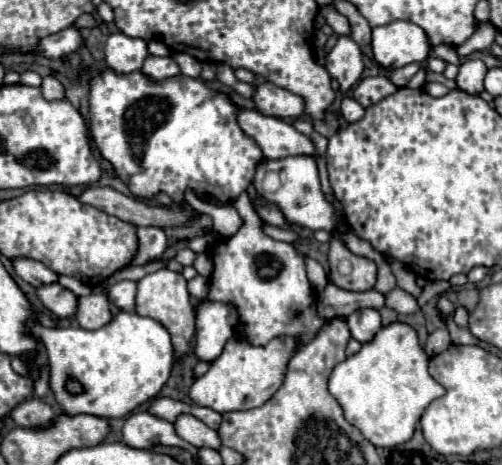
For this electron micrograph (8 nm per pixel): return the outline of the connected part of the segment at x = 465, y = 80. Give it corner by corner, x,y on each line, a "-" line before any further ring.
466,60
456,76
456,88
468,92
470,96
476,96
484,90
484,76
486,66
482,60

